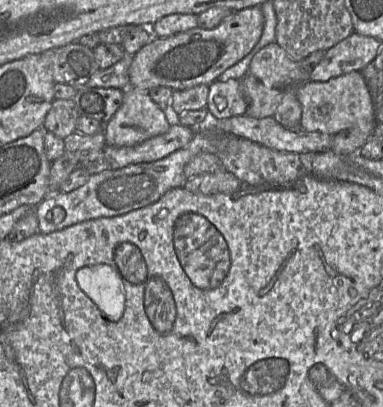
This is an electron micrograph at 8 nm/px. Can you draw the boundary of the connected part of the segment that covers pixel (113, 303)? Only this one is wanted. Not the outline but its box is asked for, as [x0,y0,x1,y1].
[76,264,125,321]

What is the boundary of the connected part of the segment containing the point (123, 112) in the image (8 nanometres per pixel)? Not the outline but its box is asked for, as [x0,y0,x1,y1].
[103,88,174,147]

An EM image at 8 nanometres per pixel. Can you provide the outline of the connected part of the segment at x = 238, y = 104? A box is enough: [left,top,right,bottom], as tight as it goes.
[206,80,247,119]

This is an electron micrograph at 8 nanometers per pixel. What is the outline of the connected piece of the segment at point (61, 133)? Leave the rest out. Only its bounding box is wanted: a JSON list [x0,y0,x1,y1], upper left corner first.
[43,99,80,138]

